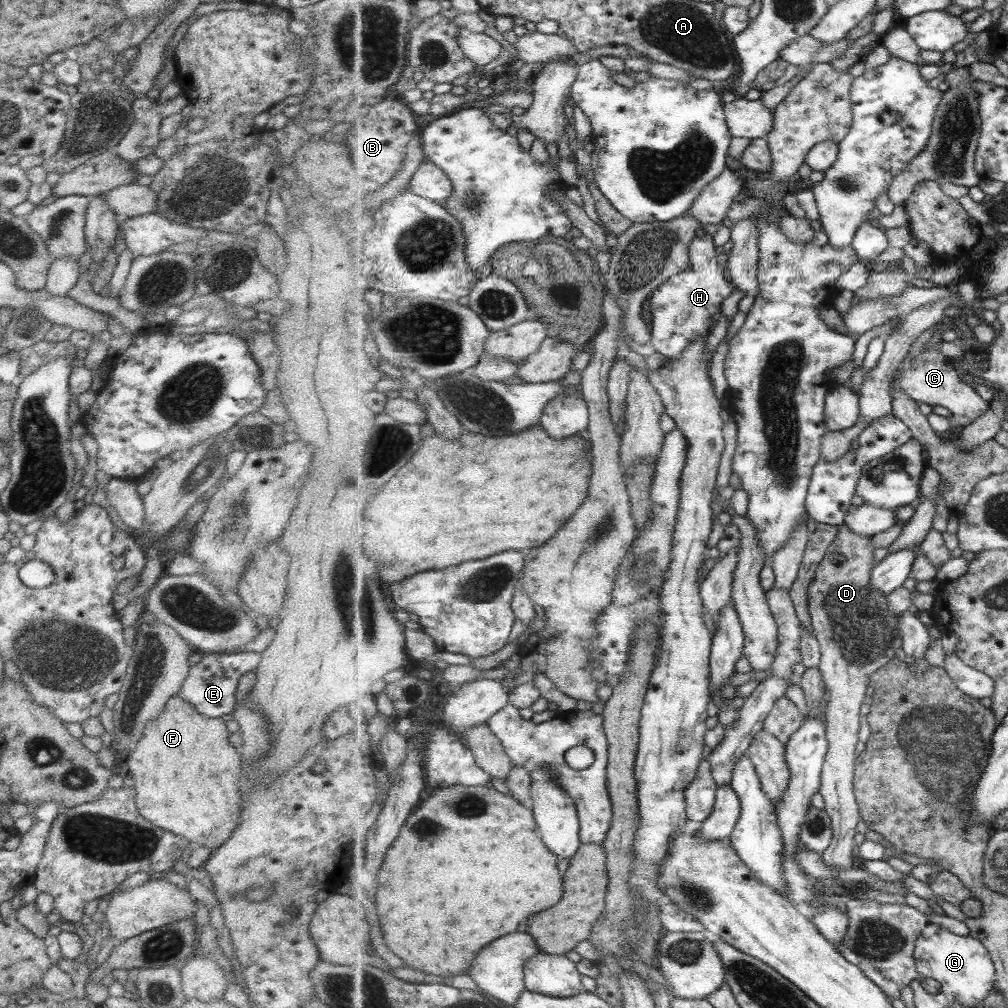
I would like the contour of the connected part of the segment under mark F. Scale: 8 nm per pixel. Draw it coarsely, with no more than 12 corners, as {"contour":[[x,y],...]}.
{"contour":[[169,698],[126,760],[137,813],[215,850],[239,824],[226,718]]}

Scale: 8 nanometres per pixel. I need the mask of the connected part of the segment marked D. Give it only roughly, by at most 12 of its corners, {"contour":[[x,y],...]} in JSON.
{"contour":[[844,523],[808,592],[829,694],[820,795],[853,866],[859,710],[904,648],[872,583],[874,536]]}

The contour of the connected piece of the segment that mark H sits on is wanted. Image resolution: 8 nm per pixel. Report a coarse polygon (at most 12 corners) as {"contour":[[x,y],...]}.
{"contour":[[713,236],[650,297],[655,351],[675,358],[711,334],[737,290]]}

